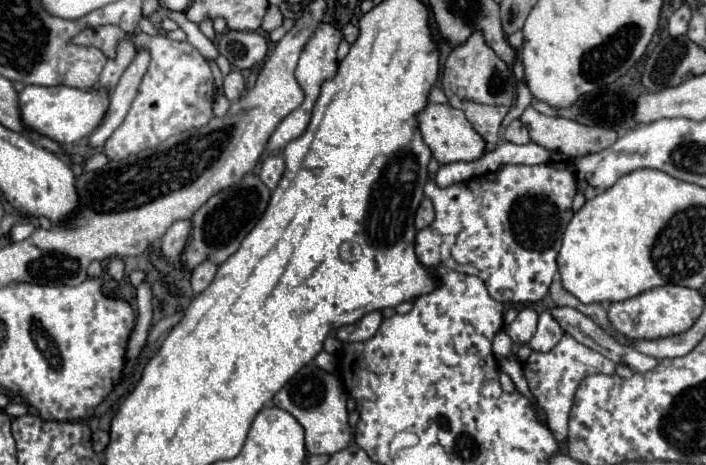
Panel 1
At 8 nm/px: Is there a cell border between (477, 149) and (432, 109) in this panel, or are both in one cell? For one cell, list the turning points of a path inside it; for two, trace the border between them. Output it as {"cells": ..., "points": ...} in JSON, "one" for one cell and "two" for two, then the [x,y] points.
{"cells":"one","points":[[442,118]]}

